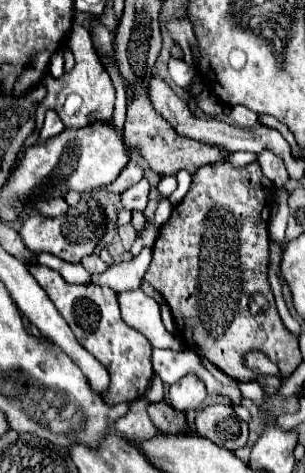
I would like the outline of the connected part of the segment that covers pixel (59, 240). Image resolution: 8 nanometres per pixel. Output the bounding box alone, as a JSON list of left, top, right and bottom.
[21,194,107,262]

